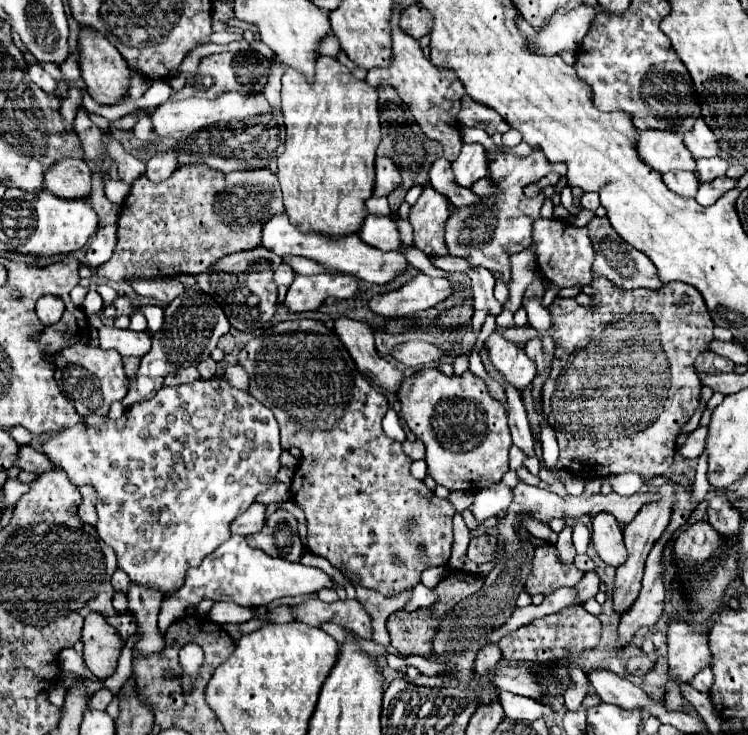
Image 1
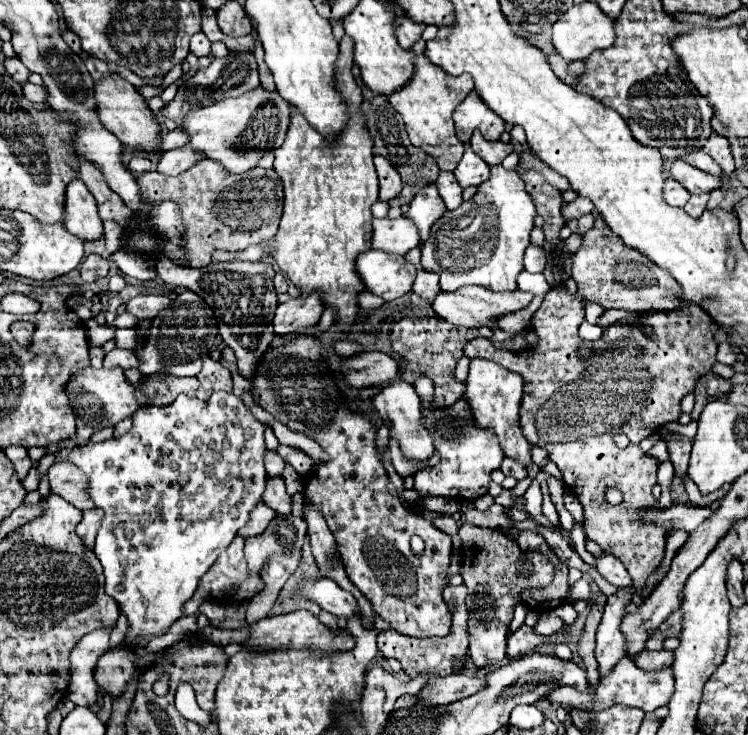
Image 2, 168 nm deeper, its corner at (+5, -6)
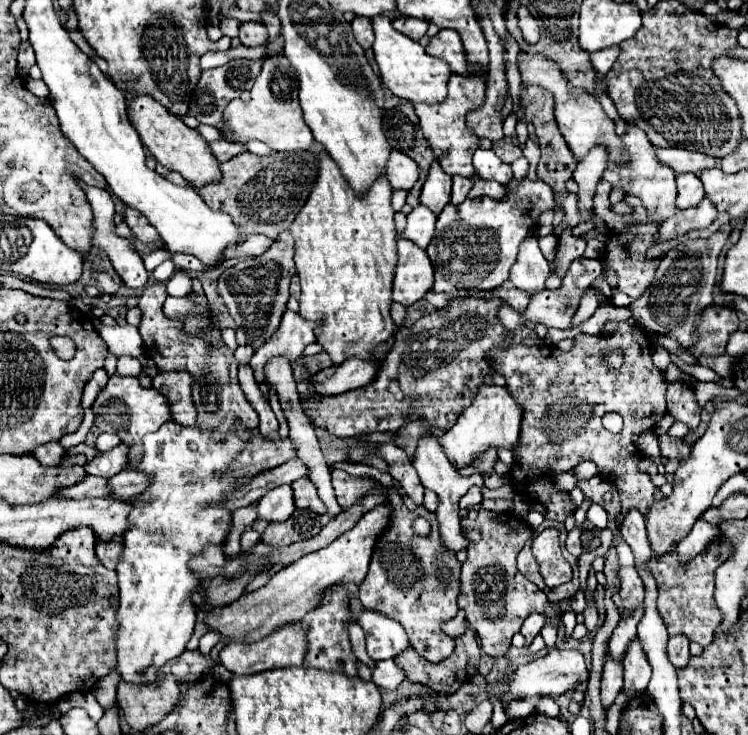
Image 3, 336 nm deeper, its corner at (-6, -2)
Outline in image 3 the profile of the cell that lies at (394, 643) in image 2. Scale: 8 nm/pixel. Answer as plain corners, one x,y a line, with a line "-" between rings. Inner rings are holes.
467,624
465,634
461,634
461,636
455,638
455,650
453,650
453,654
451,654
447,660
443,660
443,662
439,662
439,664
433,664
433,662
421,658
421,656
415,652
415,648
411,646
411,648
405,648
405,650
395,658
395,664
397,664
399,668
403,668
405,674
407,674
413,682
425,684
425,686
429,686
431,690
435,690
437,694
445,694
445,696
447,696
447,694
453,694
461,684
465,684
465,682
469,680
469,674
467,674
467,668
469,668
469,666
479,668
479,658
481,658
479,652
481,652
481,650
479,650
475,632
473,632
473,628

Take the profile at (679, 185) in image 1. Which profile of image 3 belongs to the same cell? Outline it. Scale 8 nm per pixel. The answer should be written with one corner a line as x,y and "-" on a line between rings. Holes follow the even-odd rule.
677,174
677,206
681,210
699,204
705,196
703,184
695,174

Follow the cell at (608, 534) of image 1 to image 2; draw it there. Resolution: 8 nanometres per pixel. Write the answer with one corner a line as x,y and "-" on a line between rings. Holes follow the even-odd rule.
604,554
602,558
596,558
596,570
602,574
602,578
618,588
632,588
632,578
628,576
624,564
610,556
610,554

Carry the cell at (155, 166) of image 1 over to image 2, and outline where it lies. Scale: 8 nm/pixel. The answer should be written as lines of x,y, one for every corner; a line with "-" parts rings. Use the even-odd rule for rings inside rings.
182,146
182,148
176,148
176,150
168,150
162,154
162,158
158,160
158,172
162,174
168,174
168,176
176,176
176,174
182,174
186,172
188,168
192,168
196,162
204,160
206,156
202,152
196,152
194,148
188,148
188,146

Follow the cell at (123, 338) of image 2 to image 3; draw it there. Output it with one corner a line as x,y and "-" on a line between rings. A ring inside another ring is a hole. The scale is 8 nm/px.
93,318
93,324
97,328
97,332
101,334
101,338
105,340
109,352
113,352
115,356
141,356
143,354
143,340
139,336
139,330
135,326
123,324
123,326
105,326
101,324
99,318

